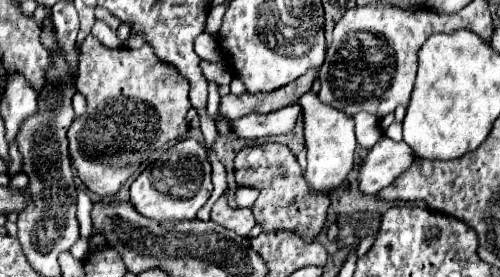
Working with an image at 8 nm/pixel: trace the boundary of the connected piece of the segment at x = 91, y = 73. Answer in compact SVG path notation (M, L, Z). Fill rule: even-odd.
M88 34L80 46L80 74L76 82L76 90L86 96L86 112L74 118L68 130L70 142L70 158L78 170L84 186L100 196L116 194L132 176L142 172L150 164L150 156L170 142L180 142L188 136L190 124L186 120L192 110L192 102L188 98L190 84L176 72L176 68L168 68L168 64L160 64L156 60L153 48L145 44L140 49L104 48L98 40Z

